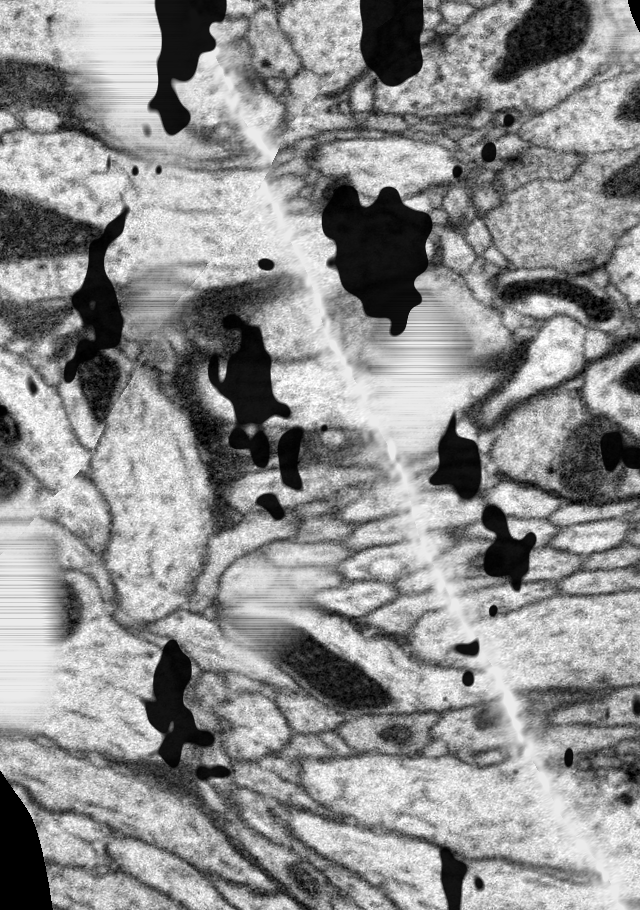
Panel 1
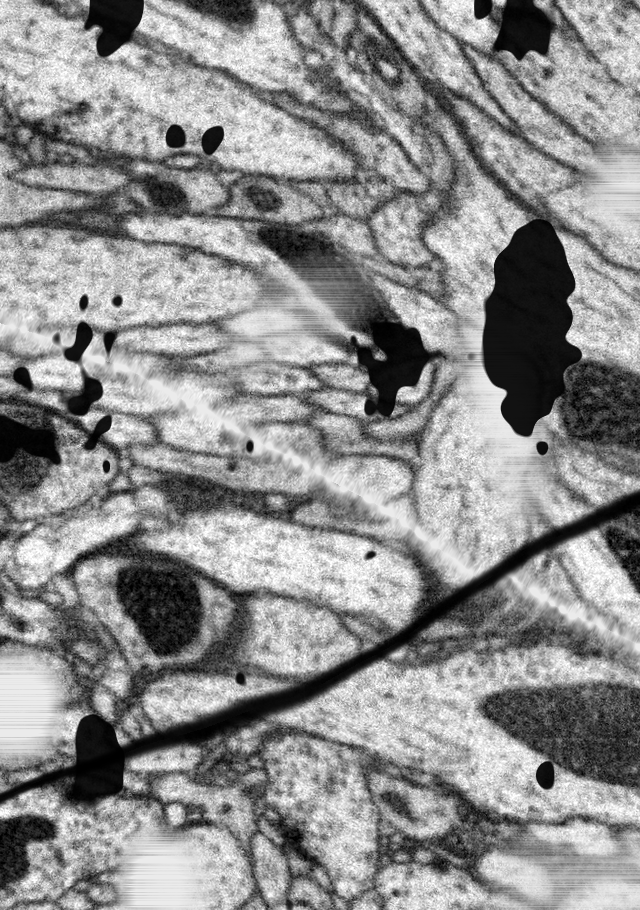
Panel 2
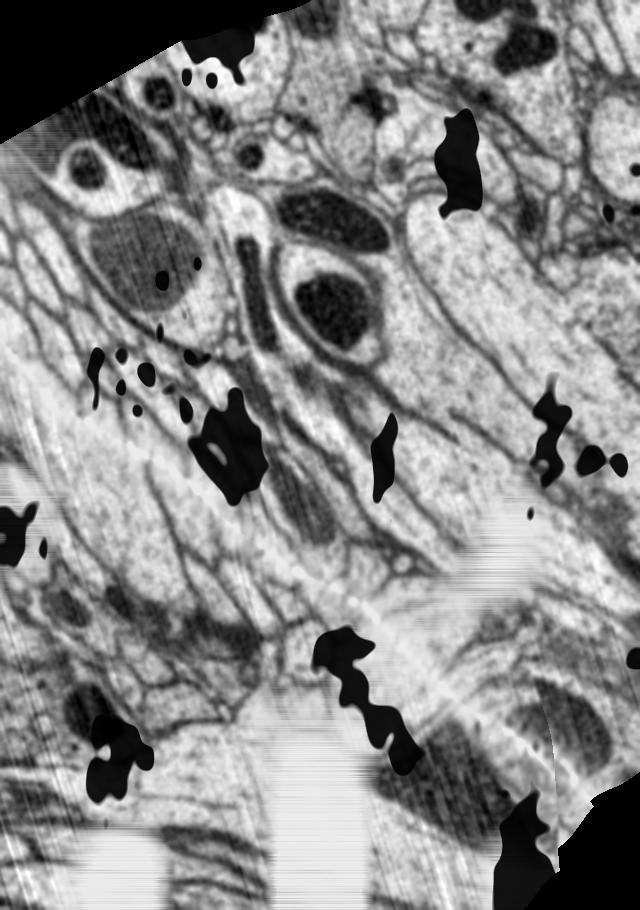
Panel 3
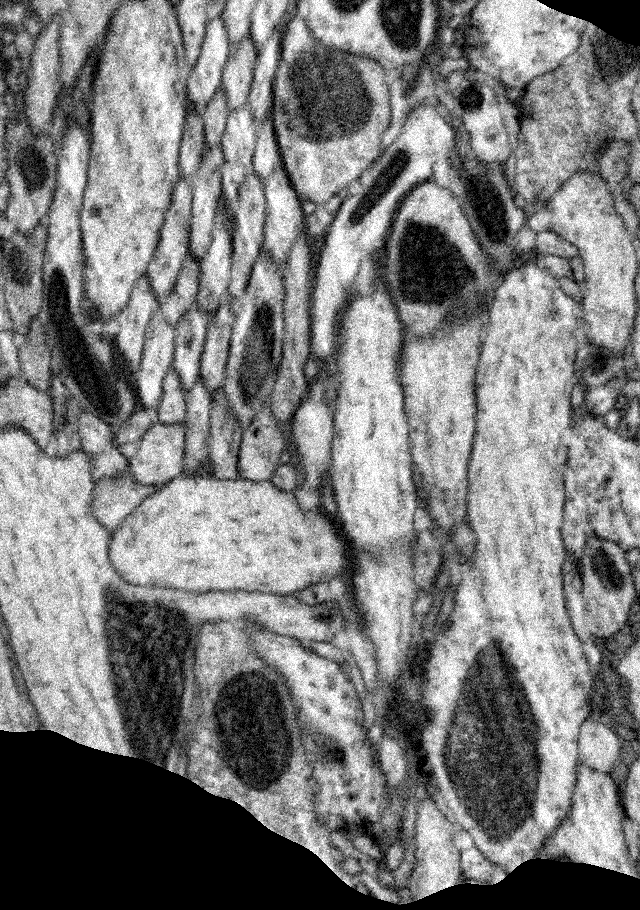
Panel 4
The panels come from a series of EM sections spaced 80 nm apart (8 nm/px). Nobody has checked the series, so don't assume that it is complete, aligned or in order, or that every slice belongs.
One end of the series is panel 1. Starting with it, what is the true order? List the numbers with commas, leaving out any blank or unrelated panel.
1, 2, 4, 3

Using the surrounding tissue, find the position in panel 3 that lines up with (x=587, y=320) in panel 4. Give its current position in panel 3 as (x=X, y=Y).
(x=490, y=204)

